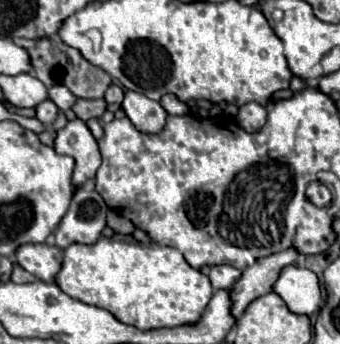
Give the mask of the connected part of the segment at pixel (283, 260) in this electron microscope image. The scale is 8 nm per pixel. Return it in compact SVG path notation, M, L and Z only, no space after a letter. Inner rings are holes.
M289 248L289 250L277 252L273 256L265 256L265 258L257 260L257 264L243 270L241 280L237 280L237 284L233 284L233 288L229 288L231 316L235 320L239 320L239 316L249 306L249 302L253 302L255 298L259 298L263 294L269 294L281 268L293 264L297 260L297 256L299 256L297 250Z

